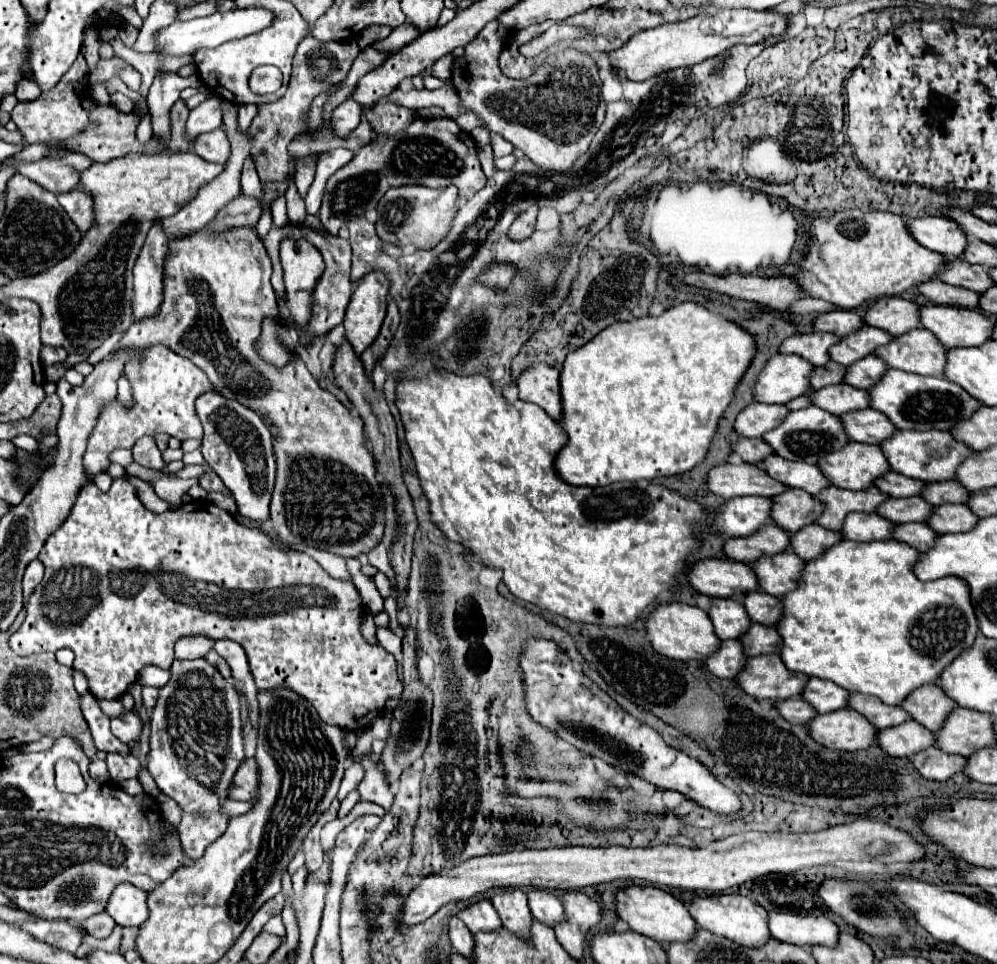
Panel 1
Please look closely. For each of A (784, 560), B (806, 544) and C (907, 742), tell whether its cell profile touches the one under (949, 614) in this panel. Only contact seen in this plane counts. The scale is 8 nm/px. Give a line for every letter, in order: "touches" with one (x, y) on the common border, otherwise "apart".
A: touches (797, 583)
B: touches (824, 550)
C: apart

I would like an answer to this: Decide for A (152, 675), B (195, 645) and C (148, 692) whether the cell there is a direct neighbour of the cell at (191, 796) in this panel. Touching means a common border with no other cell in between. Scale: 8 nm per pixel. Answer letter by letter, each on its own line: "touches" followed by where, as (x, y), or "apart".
A: touches (169, 681)
B: touches (188, 660)
C: touches (157, 699)

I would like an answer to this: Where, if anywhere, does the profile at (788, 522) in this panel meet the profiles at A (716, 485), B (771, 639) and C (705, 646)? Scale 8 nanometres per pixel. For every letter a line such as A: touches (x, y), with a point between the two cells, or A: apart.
A: touches (779, 493)
B: apart
C: apart

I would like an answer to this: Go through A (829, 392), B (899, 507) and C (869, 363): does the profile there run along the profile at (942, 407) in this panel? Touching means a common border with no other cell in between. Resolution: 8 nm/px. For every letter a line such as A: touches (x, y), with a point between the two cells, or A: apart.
A: touches (867, 398)
B: apart
C: touches (877, 379)

